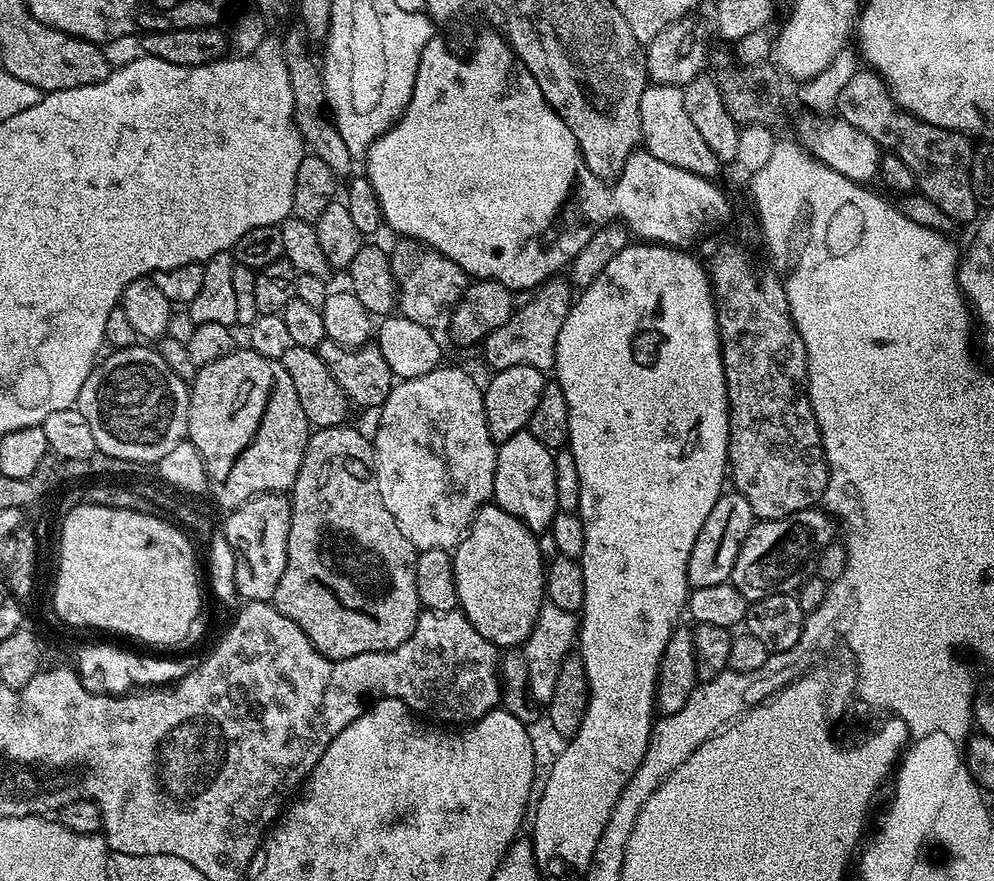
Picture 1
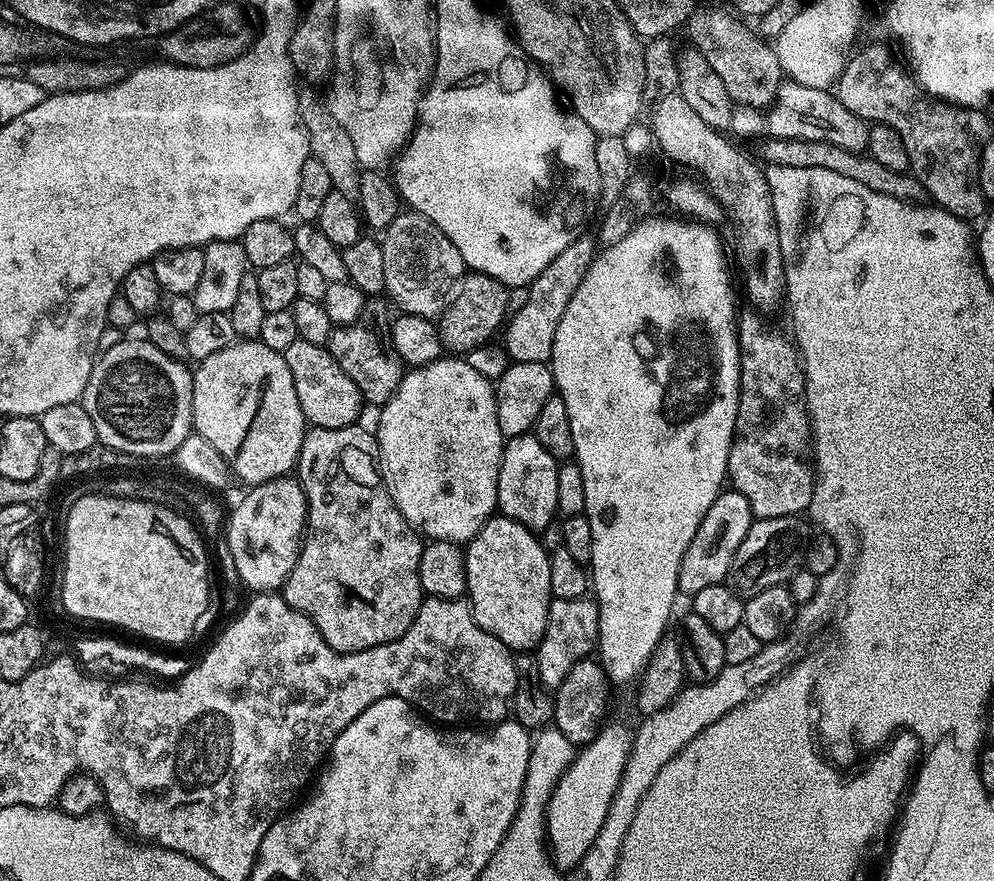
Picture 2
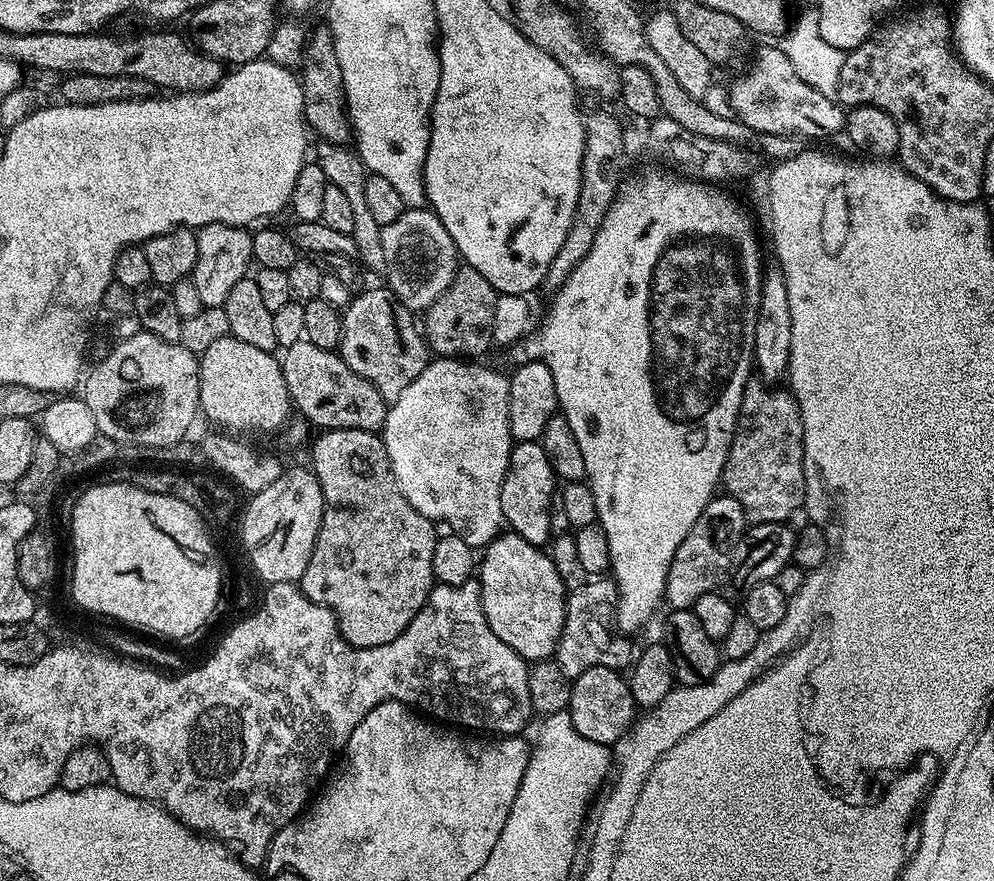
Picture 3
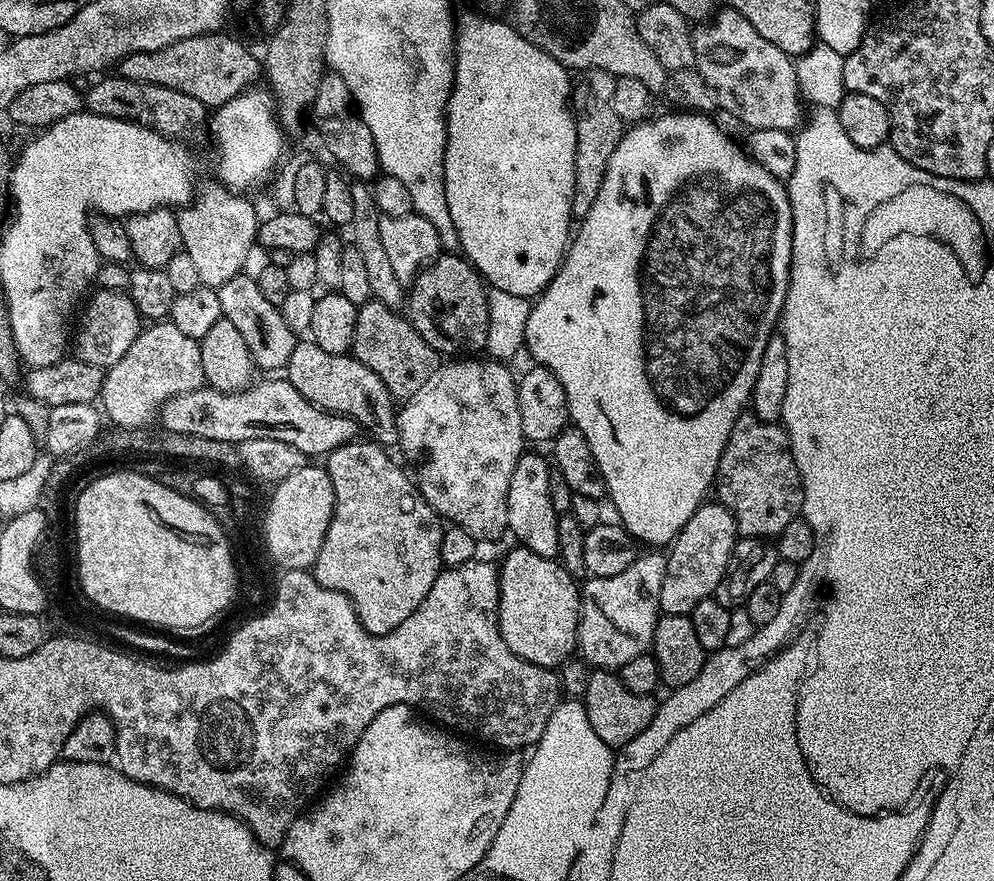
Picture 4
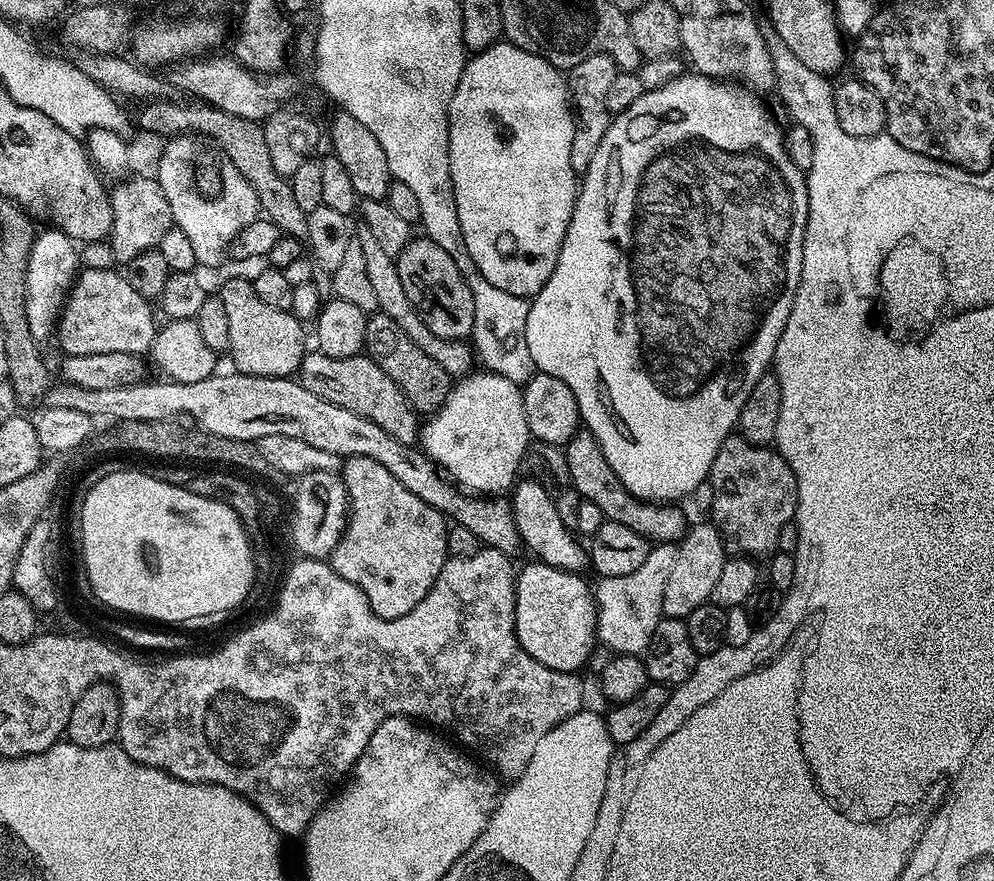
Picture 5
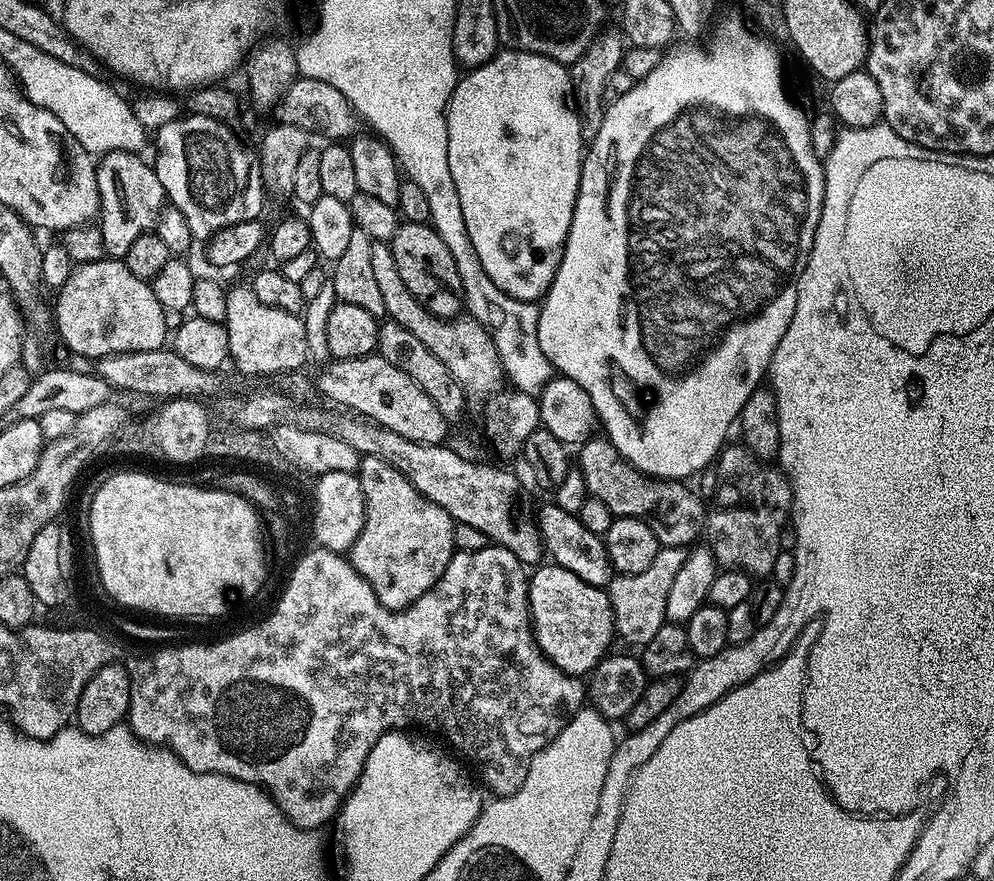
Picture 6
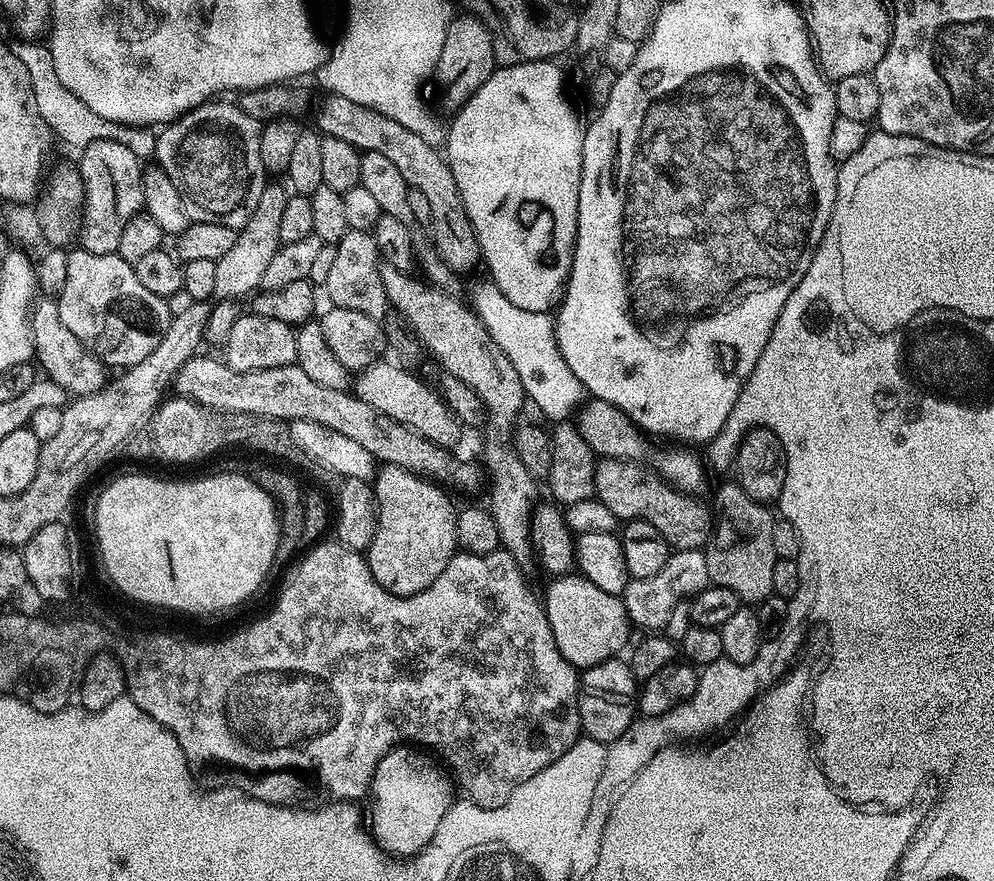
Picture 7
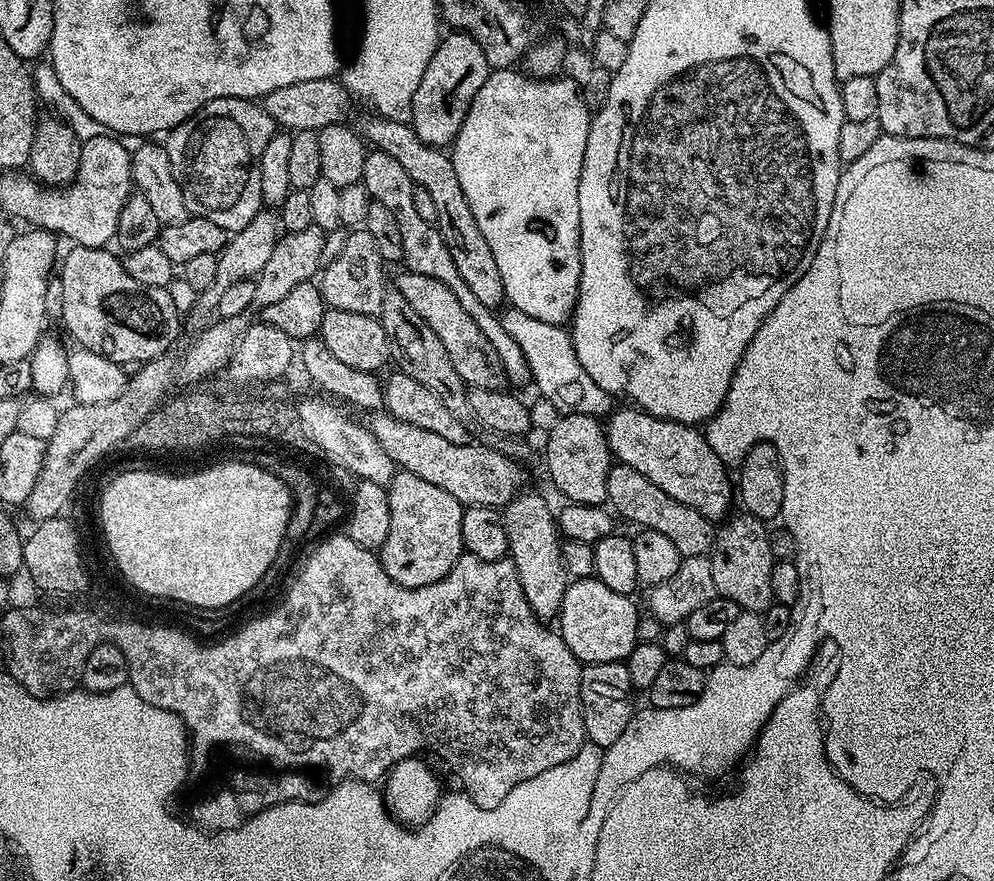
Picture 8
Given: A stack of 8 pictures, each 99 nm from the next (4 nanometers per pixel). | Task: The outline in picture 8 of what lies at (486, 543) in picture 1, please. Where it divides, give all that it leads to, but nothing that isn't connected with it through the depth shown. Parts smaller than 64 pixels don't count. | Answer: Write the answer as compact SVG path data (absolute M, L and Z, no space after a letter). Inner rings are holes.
M572 580L562 598L558 617L563 647L569 648L581 665L627 661L638 643L636 635L641 618L634 601L632 596L623 596L610 590L610 586L601 580Z

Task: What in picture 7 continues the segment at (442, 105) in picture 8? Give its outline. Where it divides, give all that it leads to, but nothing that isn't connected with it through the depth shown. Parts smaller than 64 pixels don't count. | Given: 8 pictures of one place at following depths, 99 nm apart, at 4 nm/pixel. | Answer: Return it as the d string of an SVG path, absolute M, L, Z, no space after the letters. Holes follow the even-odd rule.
M476 14L470 16L453 15L446 30L446 42L442 45L442 58L436 67L435 83L440 83L444 104L451 110L459 110L472 97L473 92L496 71L496 38L491 28Z

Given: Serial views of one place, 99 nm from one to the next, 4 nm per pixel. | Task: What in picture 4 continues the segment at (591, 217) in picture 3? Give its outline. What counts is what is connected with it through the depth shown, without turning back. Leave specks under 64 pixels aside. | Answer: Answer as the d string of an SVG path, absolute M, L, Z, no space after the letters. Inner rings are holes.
M590 68L579 73L580 81L577 79L572 85L572 95L570 97L570 107L576 118L576 149L574 150L574 198L572 199L572 215L576 218L583 218L590 214L590 206L594 206L594 198L598 198L598 190L602 190L602 178L606 178L606 166L610 166L610 157L613 156L614 150L618 150L618 142L624 136L626 126L618 118L618 114L614 114L614 86L617 77L611 76L606 70L601 68Z

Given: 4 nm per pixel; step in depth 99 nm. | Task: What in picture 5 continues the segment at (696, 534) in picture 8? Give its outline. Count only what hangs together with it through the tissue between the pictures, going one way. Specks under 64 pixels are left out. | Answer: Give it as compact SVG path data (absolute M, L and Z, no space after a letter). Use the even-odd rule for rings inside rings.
M587 430L574 433L563 445L566 464L569 466L571 487L580 495L581 500L594 502L598 510L602 510L605 520L622 522L622 526L630 526L638 534L642 534L649 542L676 542L683 537L689 527L690 520L684 517L684 512L675 503L654 504L647 500L639 500L610 470L606 458L602 454L602 446L594 438L594 434Z

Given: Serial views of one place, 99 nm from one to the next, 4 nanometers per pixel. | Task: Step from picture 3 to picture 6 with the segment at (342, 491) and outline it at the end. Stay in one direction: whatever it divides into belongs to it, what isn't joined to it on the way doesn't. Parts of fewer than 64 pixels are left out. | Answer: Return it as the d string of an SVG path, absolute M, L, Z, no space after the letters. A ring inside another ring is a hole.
M361 456L358 469L366 514L362 534L350 550L354 570L374 590L378 602L392 612L409 608L442 578L456 551L456 524L442 506L430 502L390 462L377 456Z

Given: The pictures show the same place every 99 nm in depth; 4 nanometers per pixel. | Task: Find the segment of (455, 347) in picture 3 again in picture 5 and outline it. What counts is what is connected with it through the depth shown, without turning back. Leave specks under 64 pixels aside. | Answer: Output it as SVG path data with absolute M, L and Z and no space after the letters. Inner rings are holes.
M413 238L395 261L407 298L419 310L431 332L447 340L469 337L474 328L474 298L454 258L446 254L438 242Z

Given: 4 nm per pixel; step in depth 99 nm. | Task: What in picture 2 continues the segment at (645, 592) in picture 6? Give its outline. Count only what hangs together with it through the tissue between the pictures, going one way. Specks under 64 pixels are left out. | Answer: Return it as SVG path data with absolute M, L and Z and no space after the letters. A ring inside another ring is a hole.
M587 595L569 600L553 599L544 637L540 640L539 648L534 652L538 674L545 688L555 690L562 682L562 678L570 674L571 667L575 663L589 659L597 647L599 634L600 609L597 608L595 599Z

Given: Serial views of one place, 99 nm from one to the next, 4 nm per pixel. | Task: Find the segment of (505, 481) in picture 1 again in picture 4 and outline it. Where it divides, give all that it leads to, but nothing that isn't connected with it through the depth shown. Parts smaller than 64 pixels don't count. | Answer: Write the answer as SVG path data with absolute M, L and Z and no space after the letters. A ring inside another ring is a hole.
M532 450L525 451L518 458L518 466L514 466L514 474L510 474L510 490L506 494L507 531L513 532L520 539L517 541L534 554L554 560L558 550L557 514L550 502L550 464L545 457L544 460Z

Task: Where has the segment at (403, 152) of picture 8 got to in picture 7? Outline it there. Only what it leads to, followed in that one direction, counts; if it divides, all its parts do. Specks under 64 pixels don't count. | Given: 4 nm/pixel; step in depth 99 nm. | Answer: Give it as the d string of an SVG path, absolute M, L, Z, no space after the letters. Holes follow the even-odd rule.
M329 93L323 98L316 110L315 129L321 135L349 142L361 153L374 152L385 155L401 172L409 188L420 189L429 199L431 222L428 231L437 250L437 257L447 262L457 274L463 273L463 268L470 267L475 260L477 263L481 259L480 243L477 242L476 232L469 222L465 207L462 206L453 172L441 151L435 145L423 141L412 130L407 130L400 122L379 114L372 107L361 106L345 95Z

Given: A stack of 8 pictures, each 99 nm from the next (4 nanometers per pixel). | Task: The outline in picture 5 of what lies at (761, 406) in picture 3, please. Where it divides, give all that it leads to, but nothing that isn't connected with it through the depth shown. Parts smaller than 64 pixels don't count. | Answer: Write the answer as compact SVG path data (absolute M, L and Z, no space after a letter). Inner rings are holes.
M727 436L712 463L711 523L737 553L753 558L768 558L779 546L782 526L796 514L794 470L780 457L775 447L752 444L745 436Z

